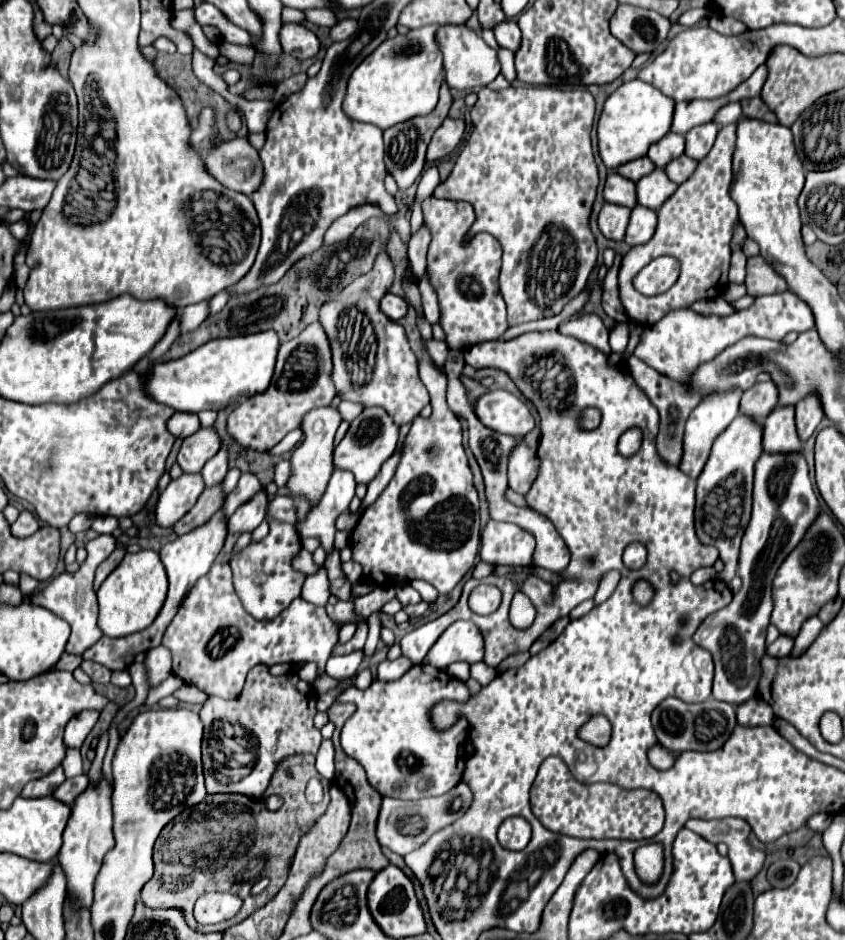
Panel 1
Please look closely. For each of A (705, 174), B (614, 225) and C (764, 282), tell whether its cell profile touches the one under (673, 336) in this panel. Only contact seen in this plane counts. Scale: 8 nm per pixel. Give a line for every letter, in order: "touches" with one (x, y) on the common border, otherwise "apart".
A: touches (666, 315)
B: apart
C: touches (772, 293)

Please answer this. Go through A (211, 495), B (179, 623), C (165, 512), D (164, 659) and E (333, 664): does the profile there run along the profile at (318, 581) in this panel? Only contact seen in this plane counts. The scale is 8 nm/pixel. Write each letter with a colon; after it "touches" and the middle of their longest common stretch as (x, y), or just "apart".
A: apart
B: touches (311, 602)
C: apart
D: apart
E: apart

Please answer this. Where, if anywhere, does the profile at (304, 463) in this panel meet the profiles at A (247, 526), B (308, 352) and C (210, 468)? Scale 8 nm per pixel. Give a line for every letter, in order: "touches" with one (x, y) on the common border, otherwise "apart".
A: apart
B: touches (311, 410)
C: apart

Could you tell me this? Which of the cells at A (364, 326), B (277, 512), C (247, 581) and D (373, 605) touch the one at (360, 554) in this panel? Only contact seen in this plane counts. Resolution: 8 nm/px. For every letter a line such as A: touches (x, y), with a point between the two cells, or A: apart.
A: touches (421, 380)
B: apart
C: apart
D: touches (386, 587)

